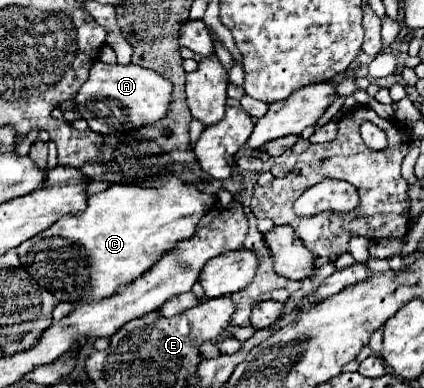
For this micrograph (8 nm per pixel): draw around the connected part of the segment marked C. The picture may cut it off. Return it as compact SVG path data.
M171 178L171 182L161 188L111 184L105 192L91 194L83 212L59 218L51 230L43 230L43 234L23 242L23 246L17 248L17 256L31 278L57 300L71 302L75 306L83 302L99 302L103 298L111 298L119 286L131 284L143 276L161 256L173 250L177 242L191 238L199 220L215 206L215 202L217 198L213 194L203 194L195 190L195 186L187 186L187 182L179 182L179 178Z

